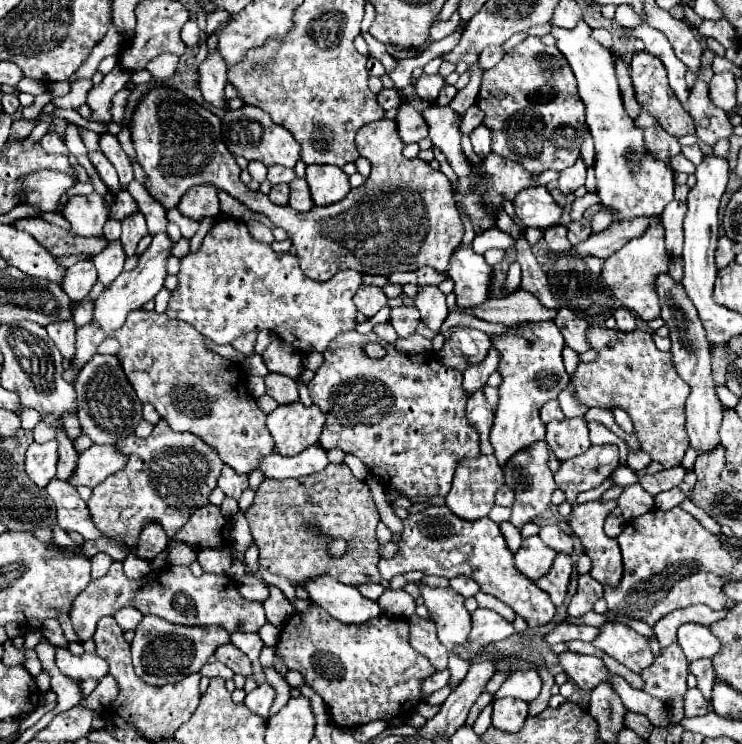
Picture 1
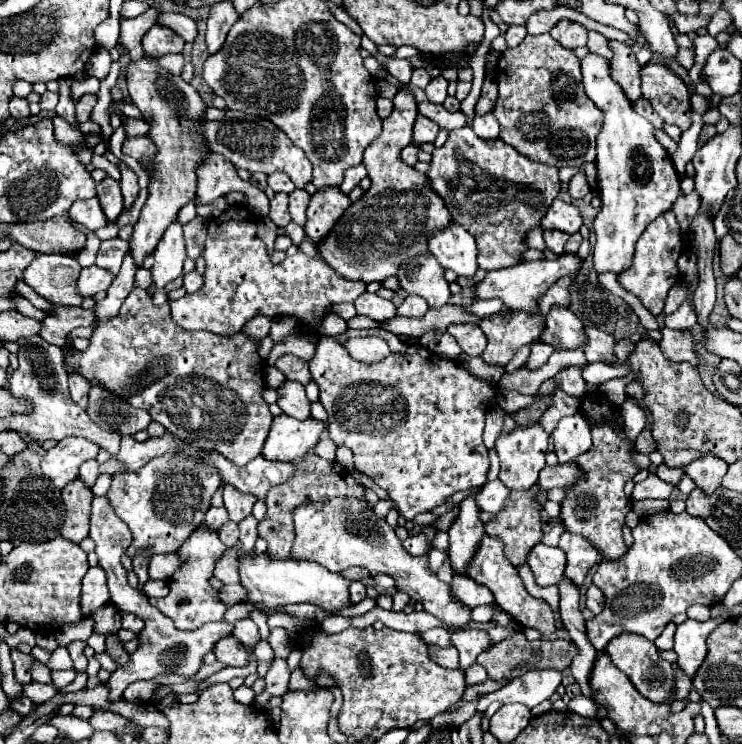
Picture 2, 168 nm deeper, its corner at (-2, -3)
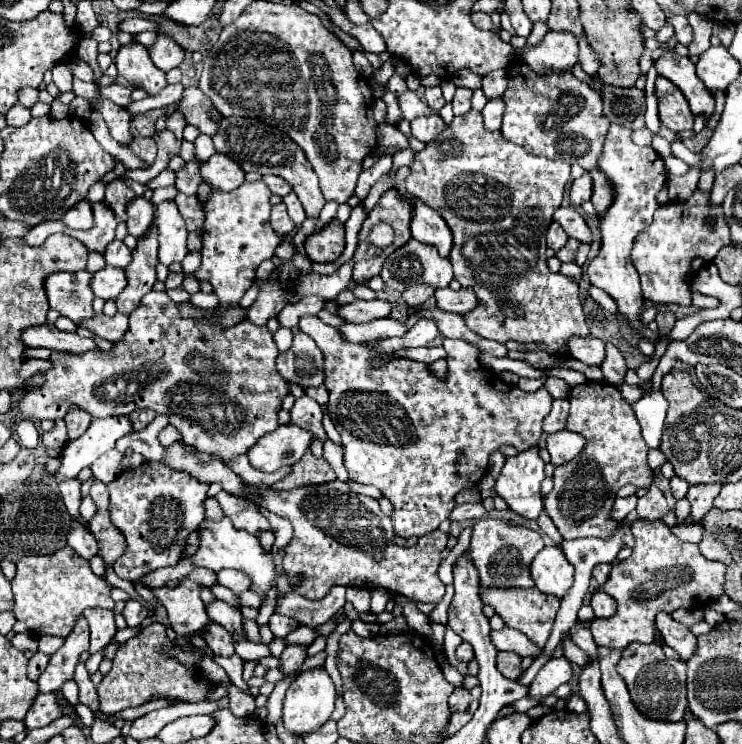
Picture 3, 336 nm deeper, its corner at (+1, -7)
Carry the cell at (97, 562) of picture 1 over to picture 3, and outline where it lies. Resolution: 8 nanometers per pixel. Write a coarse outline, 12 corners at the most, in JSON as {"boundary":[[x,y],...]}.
{"boundary":[[82,615],[66,643],[38,677],[40,693],[72,679],[80,653],[88,651],[88,621]]}

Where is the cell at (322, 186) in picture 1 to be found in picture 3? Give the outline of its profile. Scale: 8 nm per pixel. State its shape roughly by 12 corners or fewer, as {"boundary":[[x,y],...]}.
{"boundary":[[332,219],[308,235],[310,261],[334,261],[344,249],[344,225]]}

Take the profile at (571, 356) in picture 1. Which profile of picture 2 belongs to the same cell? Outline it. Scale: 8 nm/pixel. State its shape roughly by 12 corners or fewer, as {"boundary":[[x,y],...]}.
{"boundary":[[579,259],[525,261],[491,271],[475,299],[537,311],[537,299]]}

